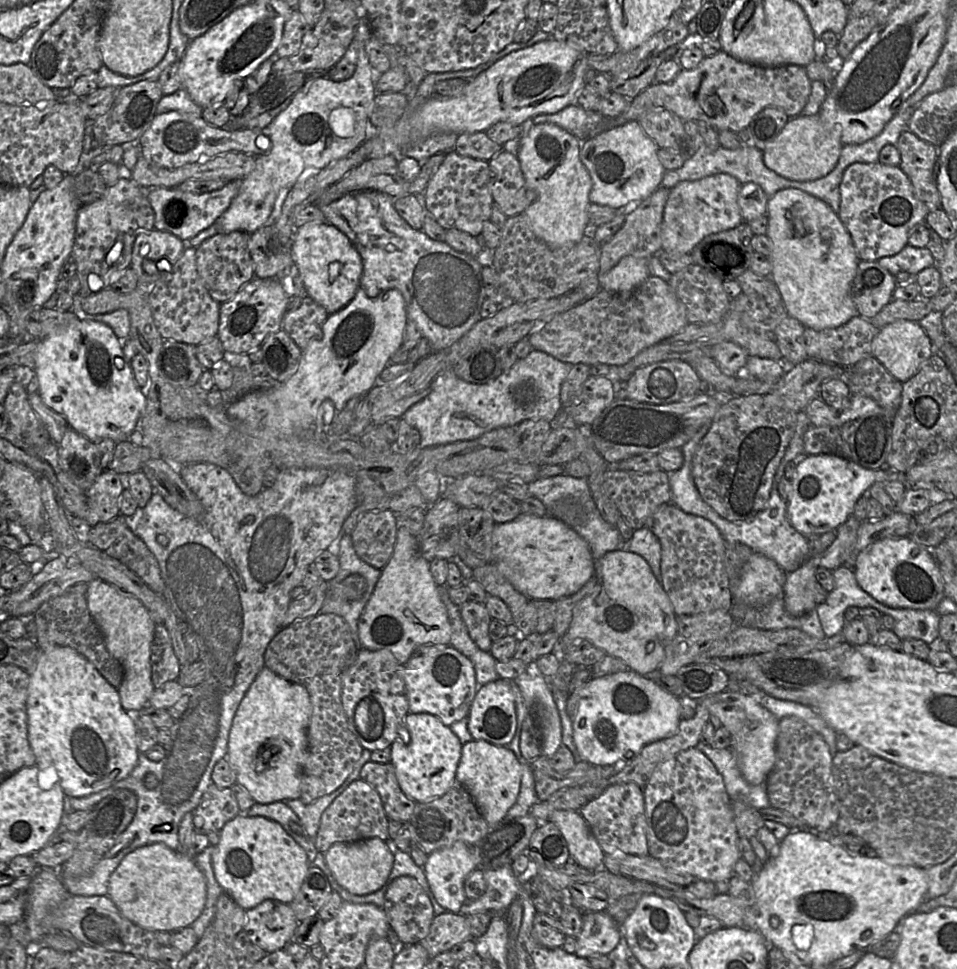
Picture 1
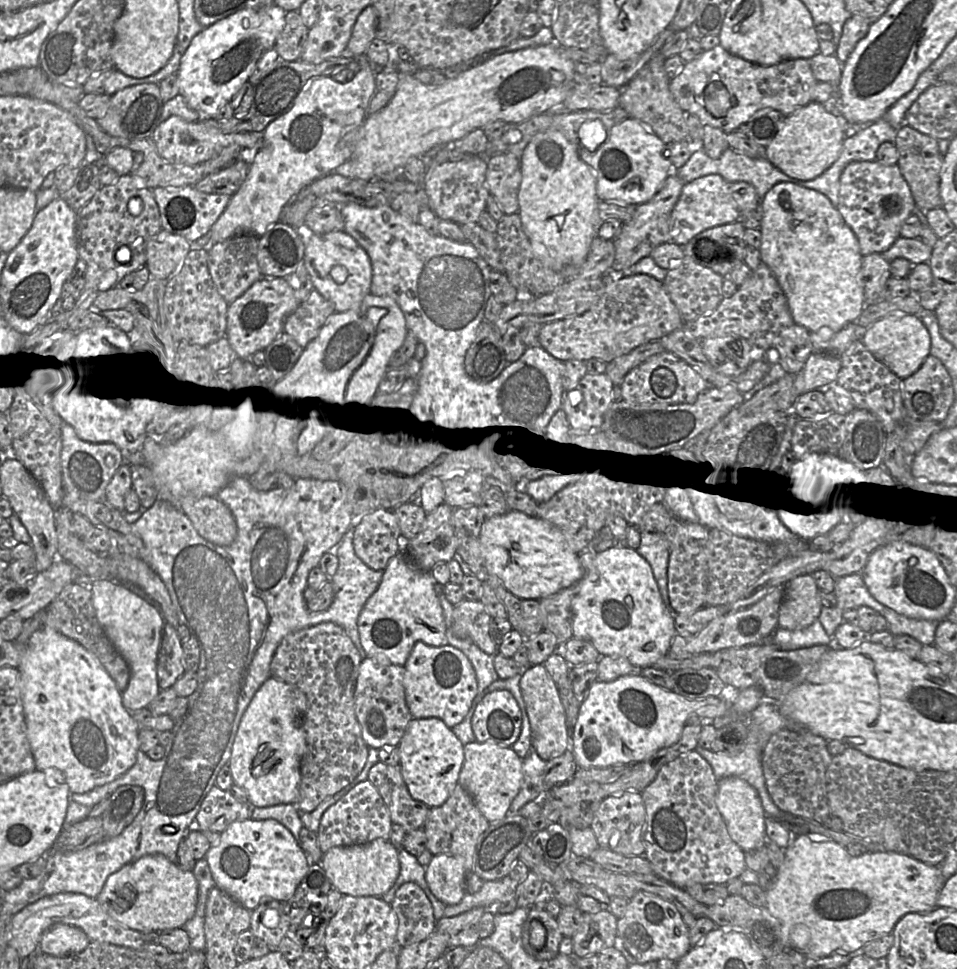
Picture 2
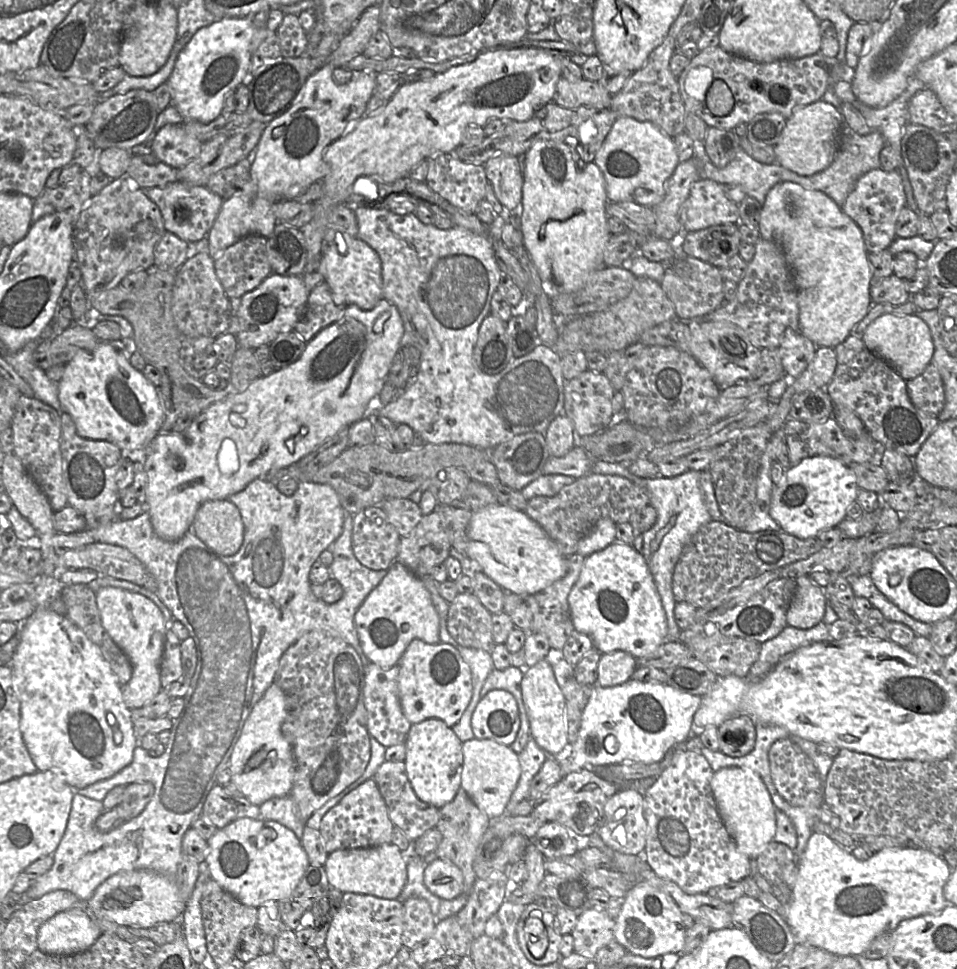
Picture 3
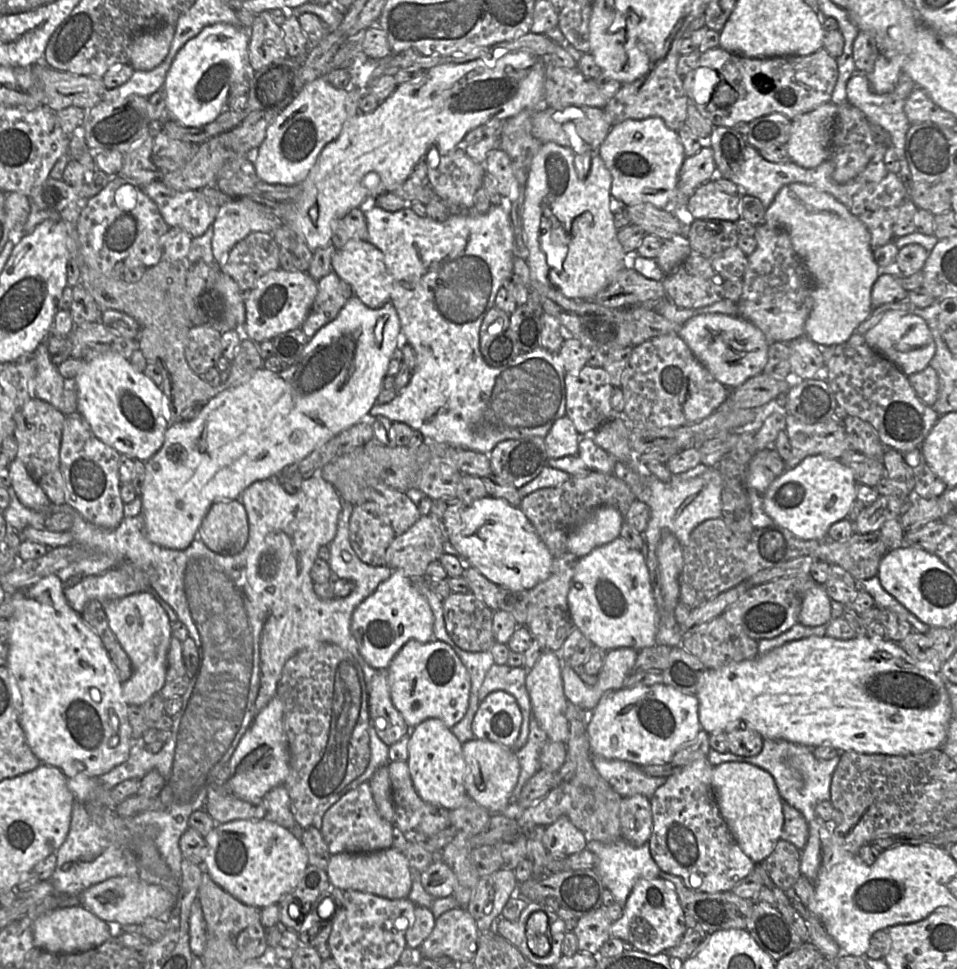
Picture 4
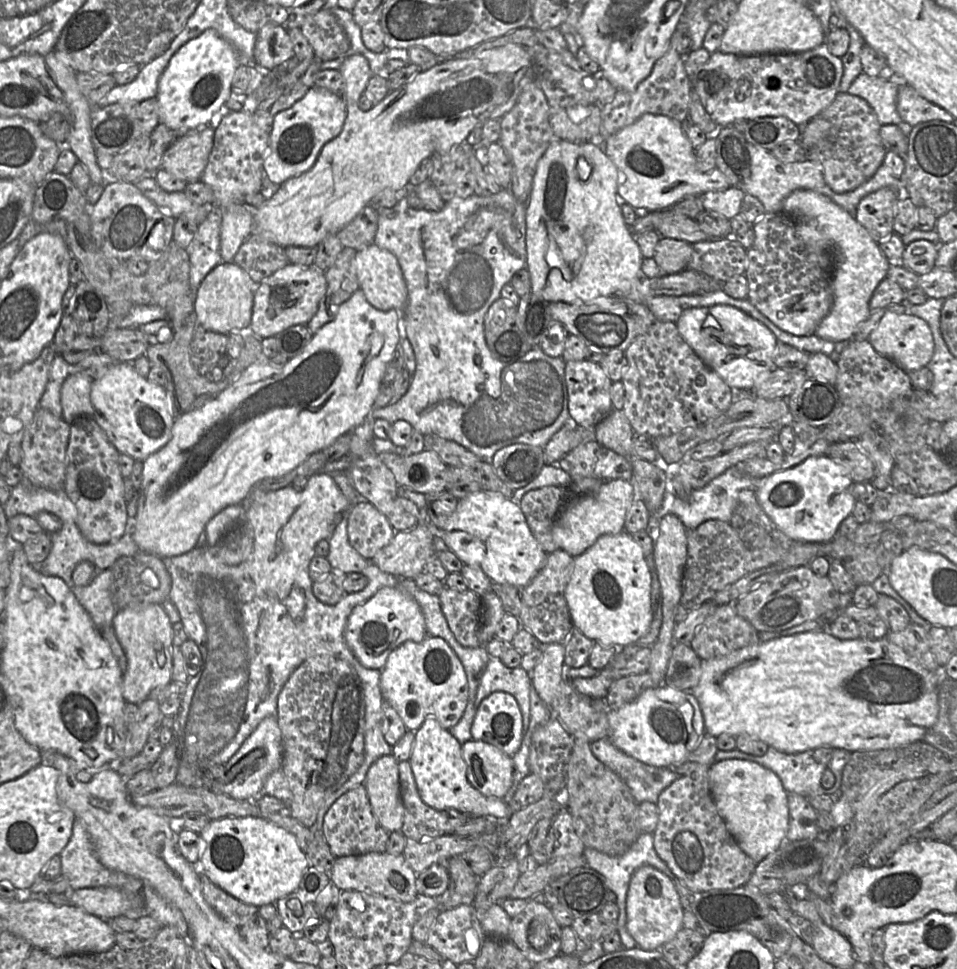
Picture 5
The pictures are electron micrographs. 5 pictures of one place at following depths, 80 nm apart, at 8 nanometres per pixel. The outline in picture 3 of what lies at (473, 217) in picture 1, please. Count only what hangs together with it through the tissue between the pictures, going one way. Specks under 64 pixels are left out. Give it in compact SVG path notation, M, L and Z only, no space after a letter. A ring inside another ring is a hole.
M454 150L451 152L435 154L427 157L427 175L425 183L450 202L462 210L475 213L482 199L486 196L488 180L484 165L463 162L457 158Z

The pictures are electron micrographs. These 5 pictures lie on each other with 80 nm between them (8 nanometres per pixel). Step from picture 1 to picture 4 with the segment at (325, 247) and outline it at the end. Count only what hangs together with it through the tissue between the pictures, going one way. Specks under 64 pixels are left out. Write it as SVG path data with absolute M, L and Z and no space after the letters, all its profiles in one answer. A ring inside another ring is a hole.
M349 240L342 248L337 249L332 257L332 270L353 290L367 307L376 309L390 300L392 277L385 263L381 250L367 240Z

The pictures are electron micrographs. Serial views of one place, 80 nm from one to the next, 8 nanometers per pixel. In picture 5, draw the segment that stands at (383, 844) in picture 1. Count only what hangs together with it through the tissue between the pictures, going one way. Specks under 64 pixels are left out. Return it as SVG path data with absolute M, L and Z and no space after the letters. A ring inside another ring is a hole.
M383 853L342 856L336 858L330 871L330 882L341 891L358 890L378 894L401 902L411 902L418 895L417 875L404 856Z

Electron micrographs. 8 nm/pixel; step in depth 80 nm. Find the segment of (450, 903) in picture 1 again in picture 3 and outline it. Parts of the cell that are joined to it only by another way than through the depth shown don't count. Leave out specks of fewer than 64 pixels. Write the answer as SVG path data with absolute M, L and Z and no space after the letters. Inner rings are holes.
M438 857L426 865L424 884L437 897L451 900L463 893L464 878L455 864Z

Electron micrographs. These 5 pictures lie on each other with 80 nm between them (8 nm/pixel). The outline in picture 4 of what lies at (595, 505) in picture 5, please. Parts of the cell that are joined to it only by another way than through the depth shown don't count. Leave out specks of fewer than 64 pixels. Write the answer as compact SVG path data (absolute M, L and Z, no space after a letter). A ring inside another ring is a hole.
M602 506L568 536L568 552L579 558L586 556L593 549L605 545L620 536L623 515L612 506Z

